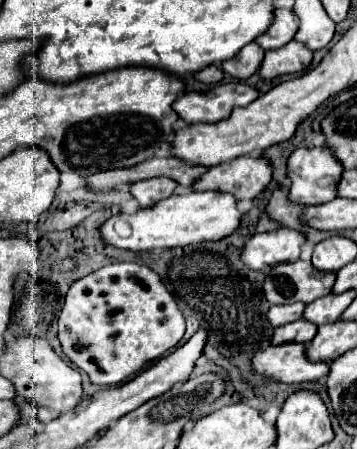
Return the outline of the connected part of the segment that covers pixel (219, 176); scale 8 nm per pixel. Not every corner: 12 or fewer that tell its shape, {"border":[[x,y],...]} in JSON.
{"border":[[241,156],[209,168],[191,190],[257,198],[269,160]]}

